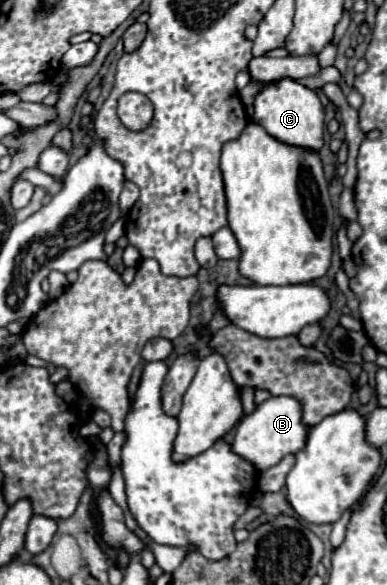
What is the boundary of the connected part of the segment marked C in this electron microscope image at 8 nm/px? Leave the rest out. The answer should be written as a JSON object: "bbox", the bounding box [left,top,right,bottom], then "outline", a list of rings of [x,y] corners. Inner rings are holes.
{"bbox":[253,78,325,150],"outline":[[[283,78],[279,82],[269,84],[273,90],[277,90],[273,96],[271,94],[261,94],[261,98],[255,98],[253,104],[253,120],[259,122],[265,132],[273,138],[277,138],[283,144],[289,146],[301,146],[307,150],[321,150],[323,146],[323,128],[325,128],[325,110],[317,98],[317,94],[295,80]]]}

